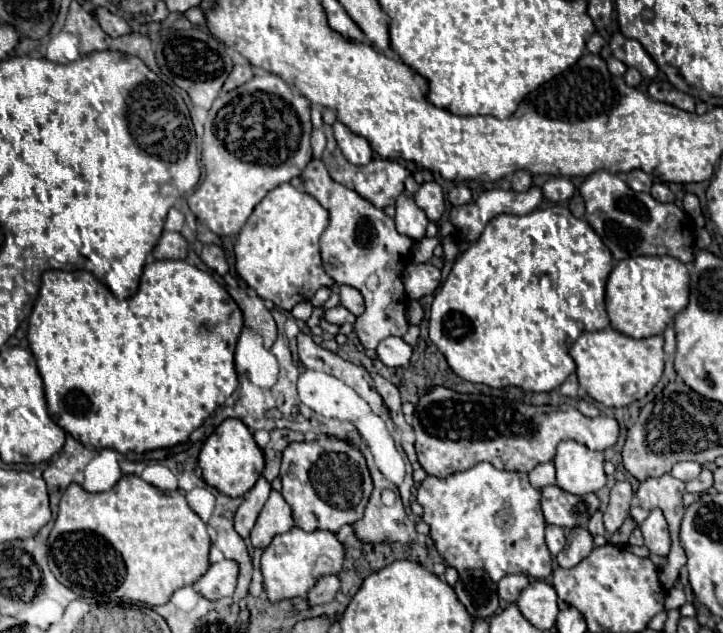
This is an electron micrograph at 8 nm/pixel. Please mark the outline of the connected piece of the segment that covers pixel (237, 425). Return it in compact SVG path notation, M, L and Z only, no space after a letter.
M227 418L205 440L199 452L199 468L203 472L203 480L209 486L235 498L235 496L245 496L255 486L255 482L263 474L265 456L257 446L257 442L253 440L251 430L239 418Z

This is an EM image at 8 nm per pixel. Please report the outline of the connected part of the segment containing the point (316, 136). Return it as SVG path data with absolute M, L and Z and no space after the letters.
M320 129L312 130L311 146L313 146L313 156L315 158L321 158L321 152L325 150L325 134Z

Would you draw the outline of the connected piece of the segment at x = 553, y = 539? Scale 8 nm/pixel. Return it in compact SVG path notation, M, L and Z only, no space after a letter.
M547 526L547 532L545 532L545 542L547 542L547 548L549 552L555 556L563 544L565 544L565 534L563 534L563 528L559 526Z

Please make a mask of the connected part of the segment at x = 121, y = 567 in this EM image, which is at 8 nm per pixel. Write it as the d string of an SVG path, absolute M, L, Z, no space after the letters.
M127 474L111 490L91 494L71 484L59 502L59 516L49 534L49 568L55 578L85 600L107 604L129 600L141 604L165 604L175 590L195 584L209 568L211 538L207 524L191 510L181 490L161 490L141 476Z

